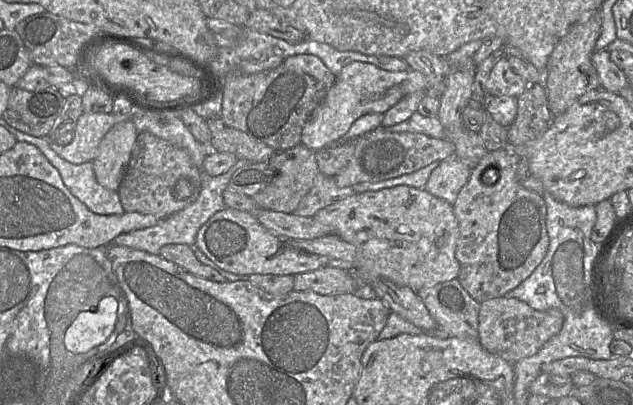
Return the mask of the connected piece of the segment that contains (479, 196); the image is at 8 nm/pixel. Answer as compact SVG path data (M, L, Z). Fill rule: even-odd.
M504 147L487 154L472 168L468 182L460 190L453 204L459 225L456 258L460 263L458 281L469 295L479 303L505 296L527 279L544 259L549 247L546 228L547 208L538 193L521 186L517 181L517 167L520 156L510 147ZM489 167L499 170L499 180L494 185L482 182L482 174Z

